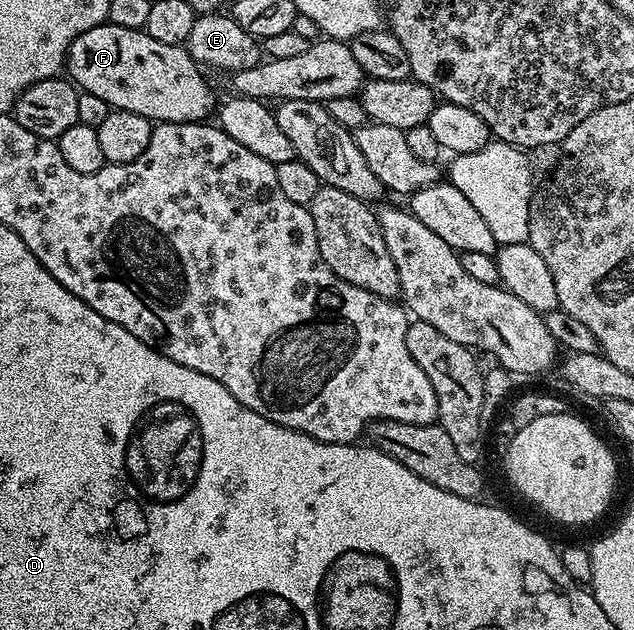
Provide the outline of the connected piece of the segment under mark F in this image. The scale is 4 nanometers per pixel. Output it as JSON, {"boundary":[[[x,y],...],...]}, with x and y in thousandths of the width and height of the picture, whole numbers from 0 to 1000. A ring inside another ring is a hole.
{"boundary":[[[170,33],[150,46],[137,46],[137,52],[125,52],[109,75],[106,119],[128,144],[150,148],[150,154],[169,160],[174,171],[219,179],[219,186],[232,186],[243,197],[322,195],[338,181],[336,144],[317,117],[319,108],[298,89],[290,73],[257,71],[257,65],[244,65],[244,59],[226,46],[194,46],[194,40]]]}

